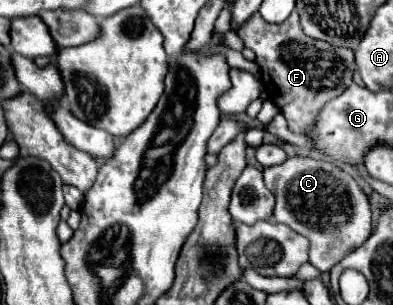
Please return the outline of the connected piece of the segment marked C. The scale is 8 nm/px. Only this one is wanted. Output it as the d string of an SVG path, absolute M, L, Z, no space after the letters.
M290 157L286 163L262 171L266 187L274 193L274 221L288 225L310 243L310 263L318 271L330 271L348 253L356 251L372 233L368 197L356 181L336 165L310 157Z

